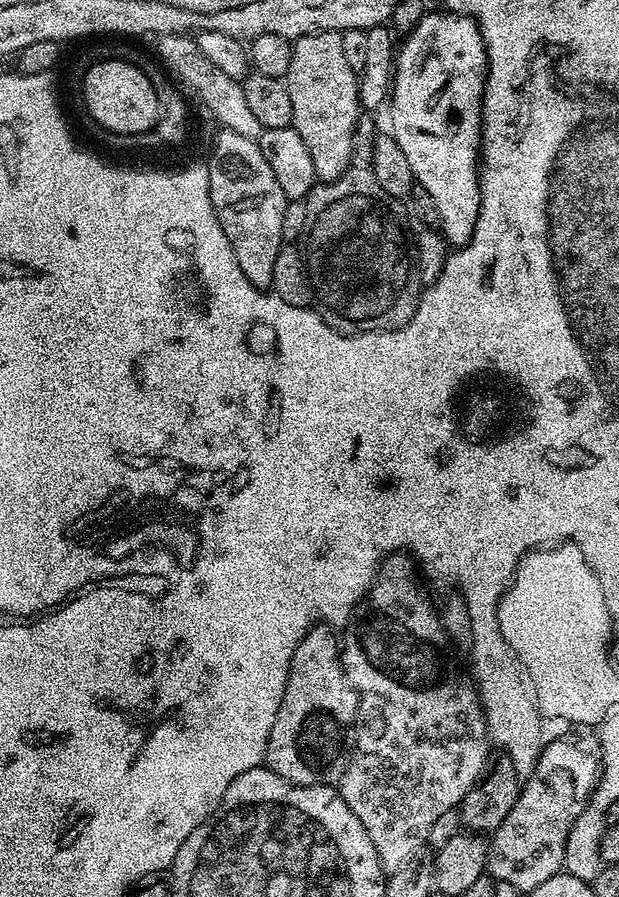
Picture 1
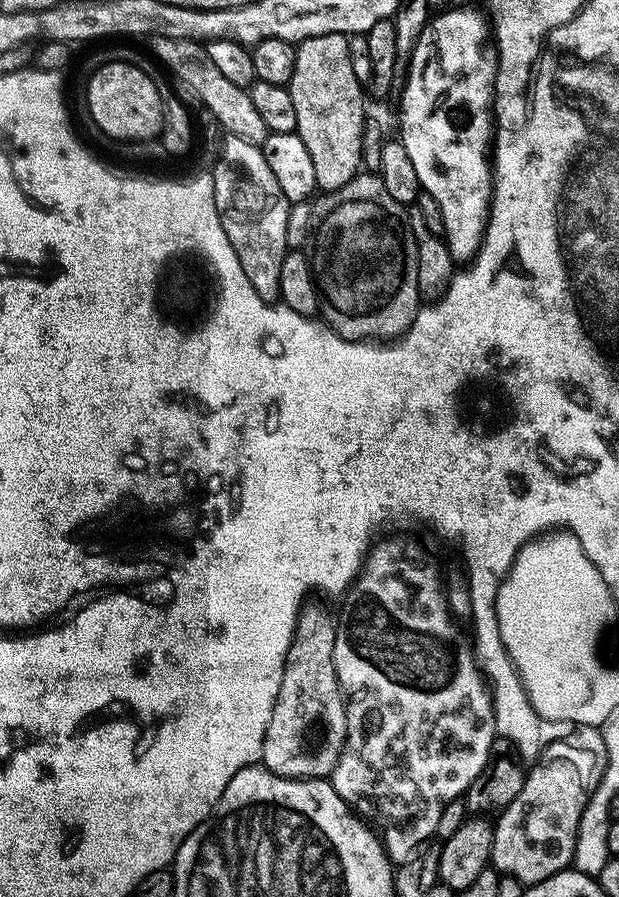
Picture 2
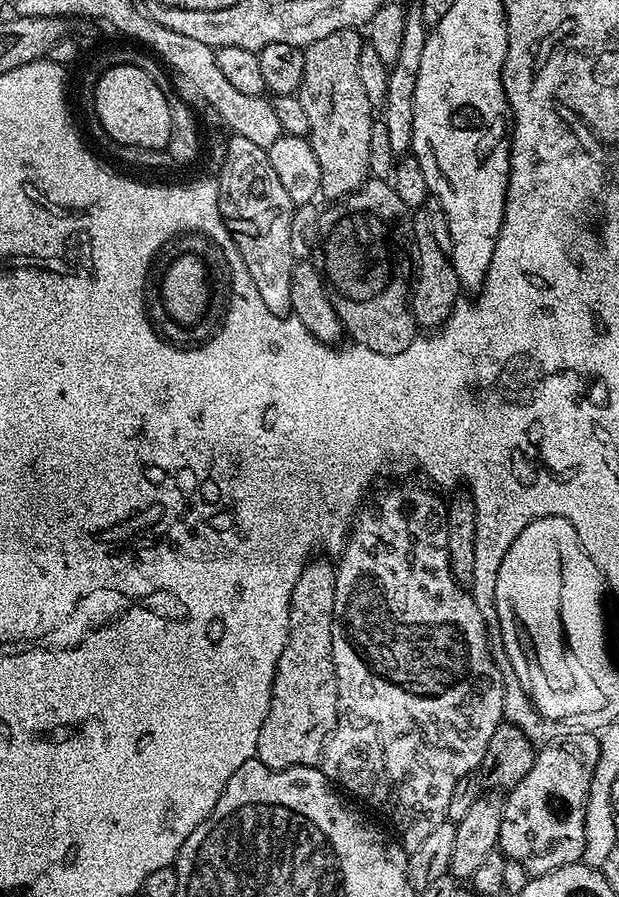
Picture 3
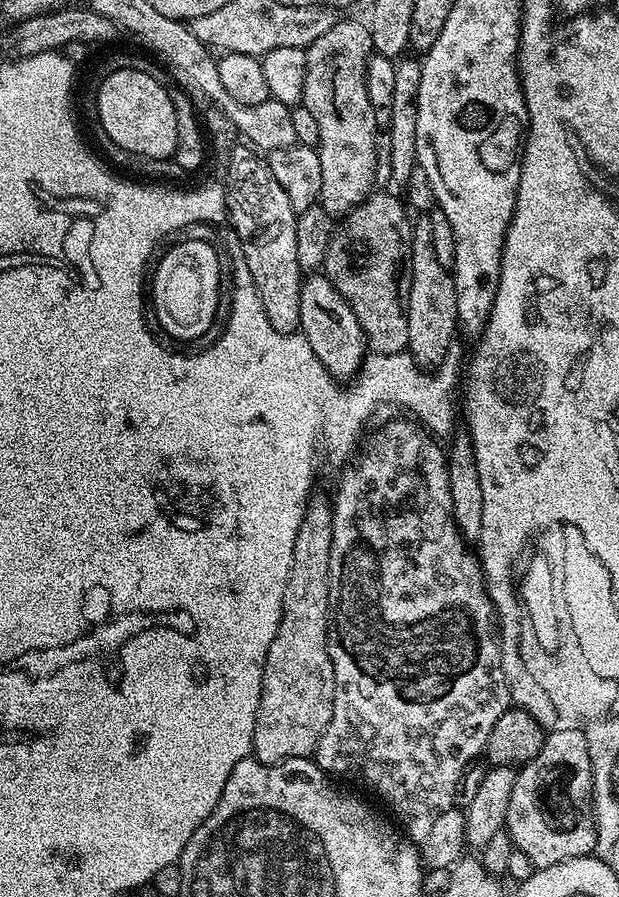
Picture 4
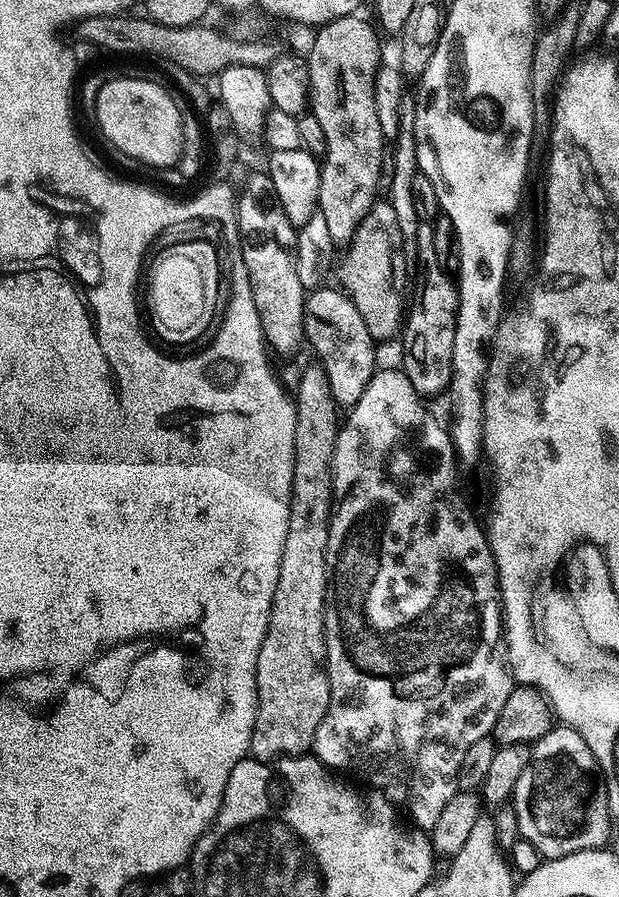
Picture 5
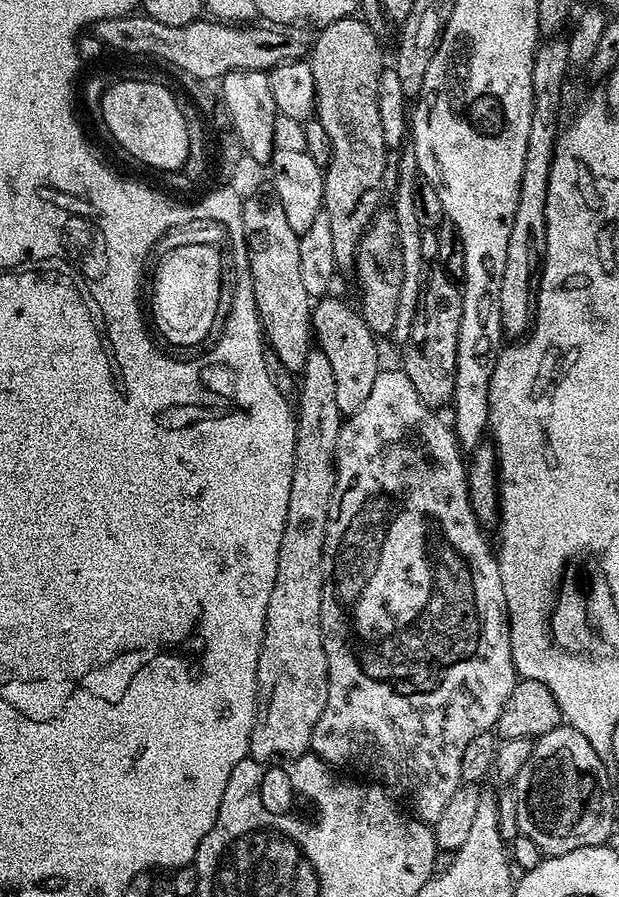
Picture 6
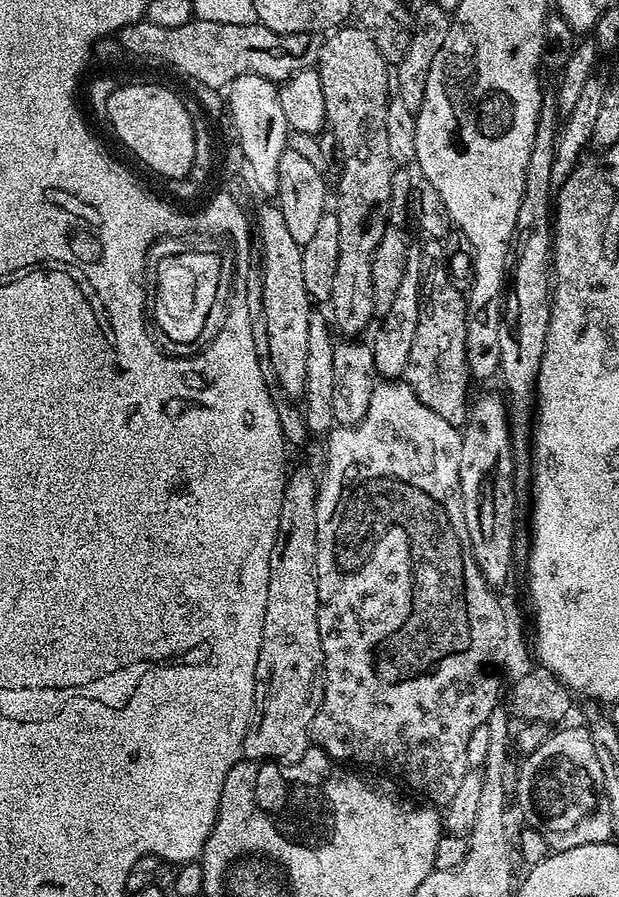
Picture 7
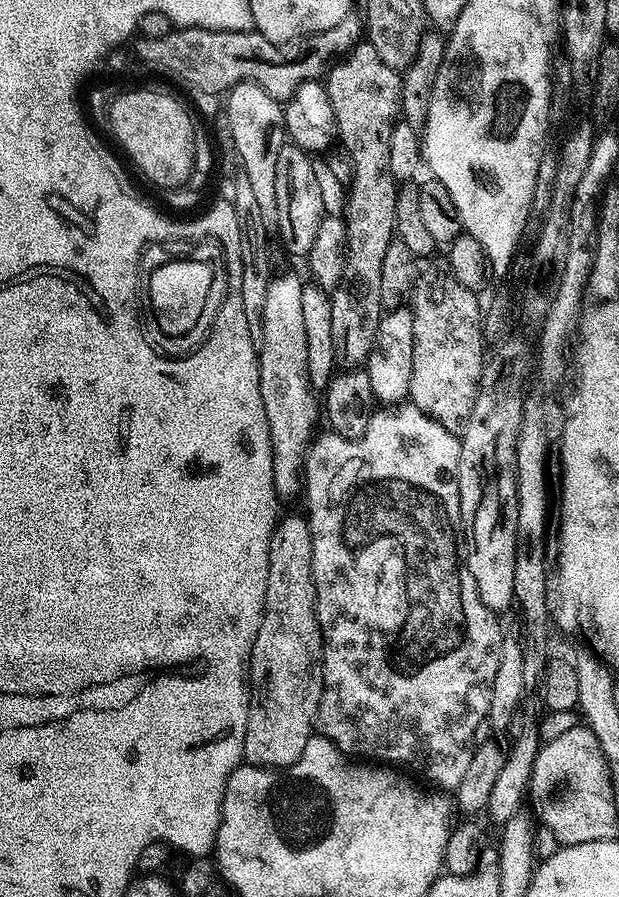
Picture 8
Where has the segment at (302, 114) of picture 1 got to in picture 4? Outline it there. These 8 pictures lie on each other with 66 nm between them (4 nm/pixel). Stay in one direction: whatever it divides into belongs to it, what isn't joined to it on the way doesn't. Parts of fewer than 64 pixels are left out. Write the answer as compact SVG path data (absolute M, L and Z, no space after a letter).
M344 18L337 19L334 26L330 26L330 30L326 30L326 34L322 34L322 38L318 38L311 46L306 49L306 90L304 91L304 98L302 106L306 110L310 110L310 114L314 114L314 118L318 118L318 138L320 139L318 151L320 154L320 161L322 162L322 190L320 191L319 205L326 210L326 214L333 218L343 218L349 212L353 212L355 208L367 196L371 196L374 191L375 182L375 140L378 133L376 127L376 119L374 118L374 110L370 106L370 97L366 95L366 62L373 56L372 51L372 35L368 29L367 23L363 19L360 20L344 20Z

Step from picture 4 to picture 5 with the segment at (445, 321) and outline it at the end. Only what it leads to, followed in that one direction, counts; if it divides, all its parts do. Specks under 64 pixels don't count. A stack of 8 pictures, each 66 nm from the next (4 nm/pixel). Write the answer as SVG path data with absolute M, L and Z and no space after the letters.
M420 222L417 226L416 260L420 264L420 285L416 297L411 297L406 308L406 319L402 329L404 340L404 365L402 371L410 378L414 390L421 397L436 396L447 389L452 377L452 351L460 294L453 277L438 266L434 255L434 230L431 223Z

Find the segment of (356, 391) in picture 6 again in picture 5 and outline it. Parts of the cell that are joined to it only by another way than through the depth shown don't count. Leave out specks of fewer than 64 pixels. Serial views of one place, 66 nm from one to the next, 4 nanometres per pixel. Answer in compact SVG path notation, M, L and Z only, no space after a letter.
M321 286L311 289L304 297L304 339L307 347L316 351L319 367L330 382L332 397L341 409L351 409L362 398L370 378L378 371L377 341L372 339L358 306L339 287Z

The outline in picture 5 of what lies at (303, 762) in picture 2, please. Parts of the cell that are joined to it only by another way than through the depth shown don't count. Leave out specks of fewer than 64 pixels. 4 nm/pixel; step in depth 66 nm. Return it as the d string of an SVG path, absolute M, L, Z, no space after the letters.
M319 366L308 368L300 376L300 386L294 391L294 403L296 406L296 466L294 468L294 478L292 479L292 505L290 506L290 522L288 523L288 533L286 534L286 546L282 552L282 562L280 563L280 573L278 574L278 586L274 592L274 602L272 603L272 614L266 638L262 642L262 650L258 650L258 670L256 671L256 721L252 731L251 755L255 759L265 762L275 762L281 758L291 758L307 753L312 746L312 739L322 722L322 718L328 712L330 702L330 682L328 681L328 669L325 667L324 659L324 609L328 599L328 567L324 551L328 541L328 525L332 519L334 501L332 498L332 455L336 449L336 436L340 433L342 423L341 417L336 417L338 405L336 399L332 397L330 382L326 378L324 369Z

